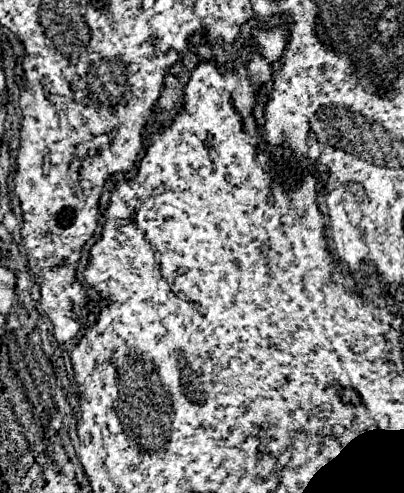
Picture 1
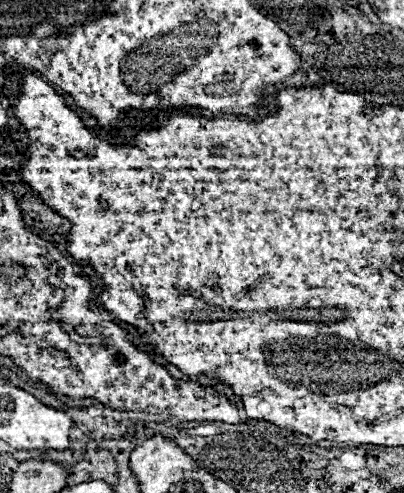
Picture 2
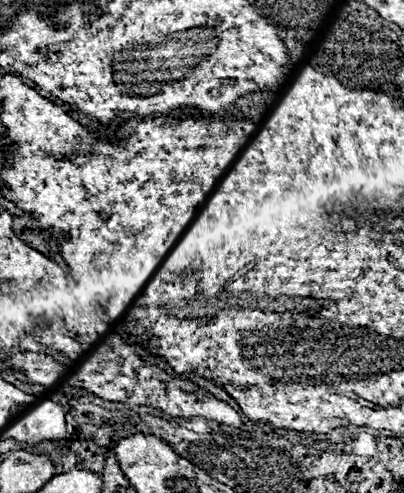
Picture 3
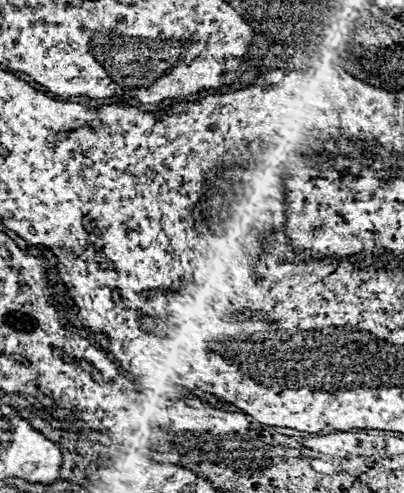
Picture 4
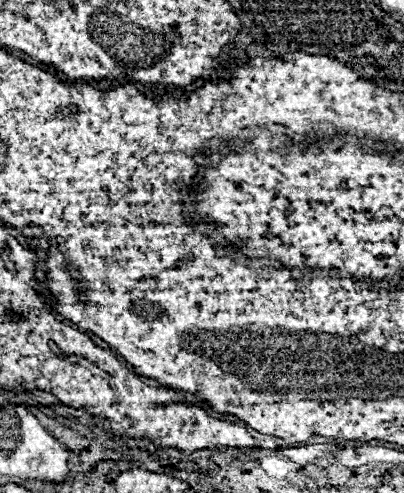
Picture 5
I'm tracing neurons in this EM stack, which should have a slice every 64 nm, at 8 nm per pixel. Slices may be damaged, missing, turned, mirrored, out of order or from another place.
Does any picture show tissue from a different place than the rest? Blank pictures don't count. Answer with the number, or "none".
none

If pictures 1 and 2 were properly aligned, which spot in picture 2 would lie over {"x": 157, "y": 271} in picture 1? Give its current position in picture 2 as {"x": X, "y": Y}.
{"x": 211, "y": 304}

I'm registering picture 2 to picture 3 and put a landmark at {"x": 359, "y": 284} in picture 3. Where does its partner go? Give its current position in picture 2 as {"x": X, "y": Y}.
{"x": 362, "y": 295}

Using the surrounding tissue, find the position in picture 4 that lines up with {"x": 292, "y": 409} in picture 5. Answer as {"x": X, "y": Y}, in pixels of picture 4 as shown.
{"x": 298, "y": 402}

